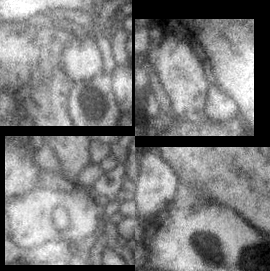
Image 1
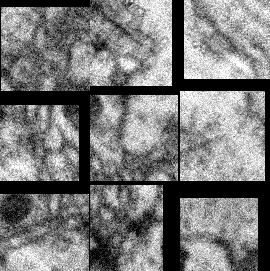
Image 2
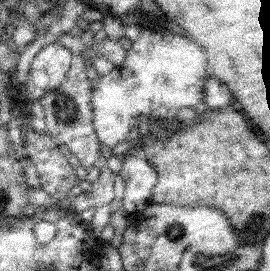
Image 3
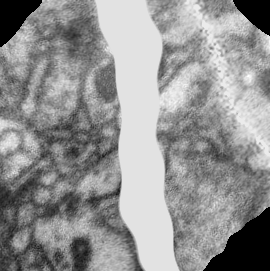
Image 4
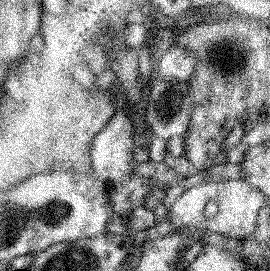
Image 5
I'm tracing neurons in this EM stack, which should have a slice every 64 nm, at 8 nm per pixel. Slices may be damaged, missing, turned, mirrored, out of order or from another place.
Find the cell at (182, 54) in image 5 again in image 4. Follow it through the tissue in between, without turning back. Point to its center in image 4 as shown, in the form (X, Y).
(177, 25)

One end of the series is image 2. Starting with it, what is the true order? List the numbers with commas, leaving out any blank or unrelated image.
2, 3, 4, 1, 5

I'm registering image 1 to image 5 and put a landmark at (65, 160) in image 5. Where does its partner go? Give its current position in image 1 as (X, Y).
(199, 189)

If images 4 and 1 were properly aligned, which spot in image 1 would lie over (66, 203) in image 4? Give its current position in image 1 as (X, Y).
(149, 230)

